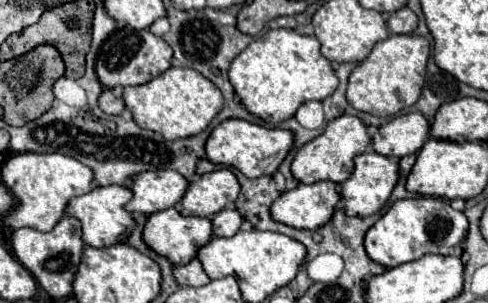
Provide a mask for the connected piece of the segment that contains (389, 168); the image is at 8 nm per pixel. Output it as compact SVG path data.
M367 149L365 153L357 155L353 161L355 161L355 169L353 169L351 177L345 183L341 183L341 191L339 191L343 209L347 215L353 215L353 217L373 215L389 199L389 195L399 179L399 165L393 163L389 157L375 153L373 149Z

